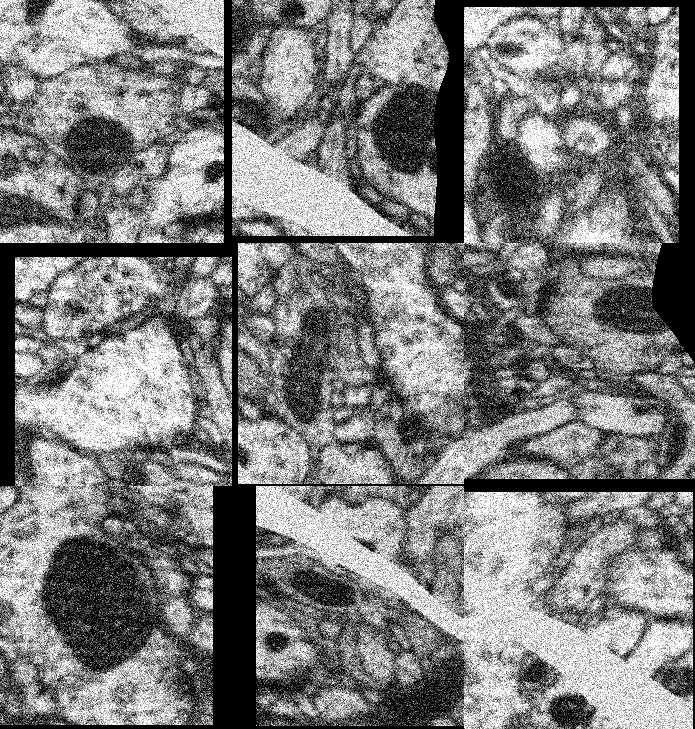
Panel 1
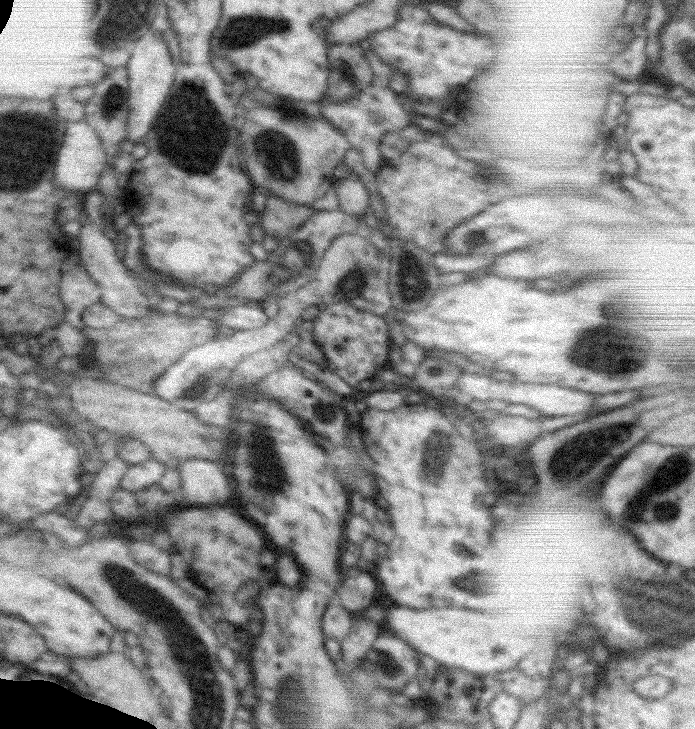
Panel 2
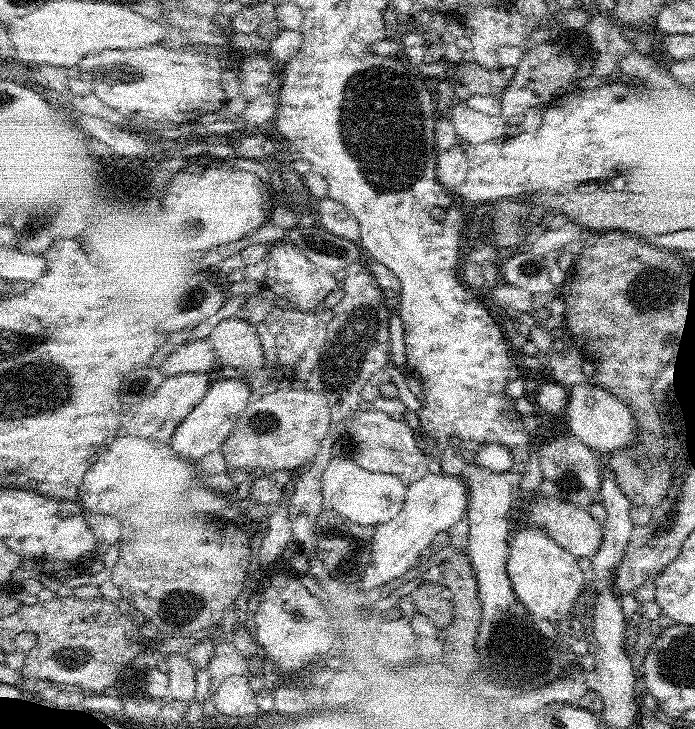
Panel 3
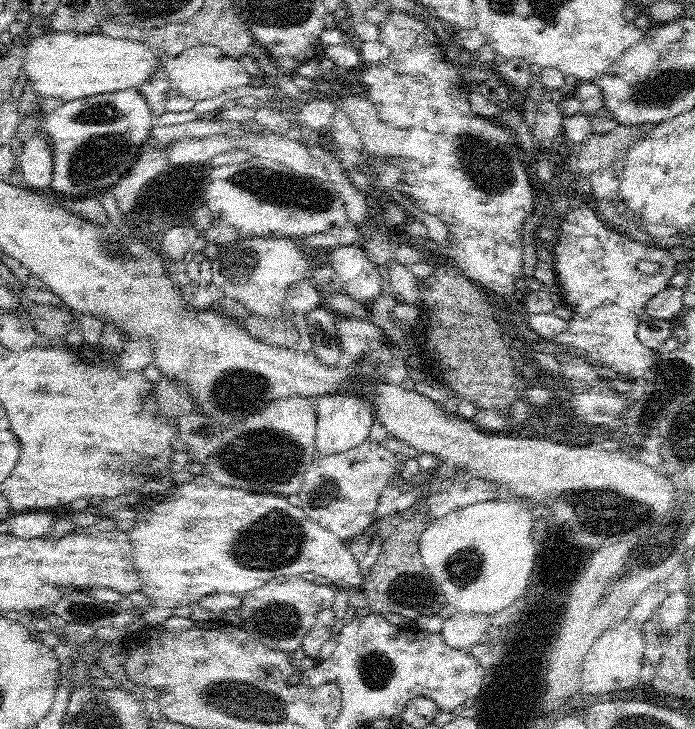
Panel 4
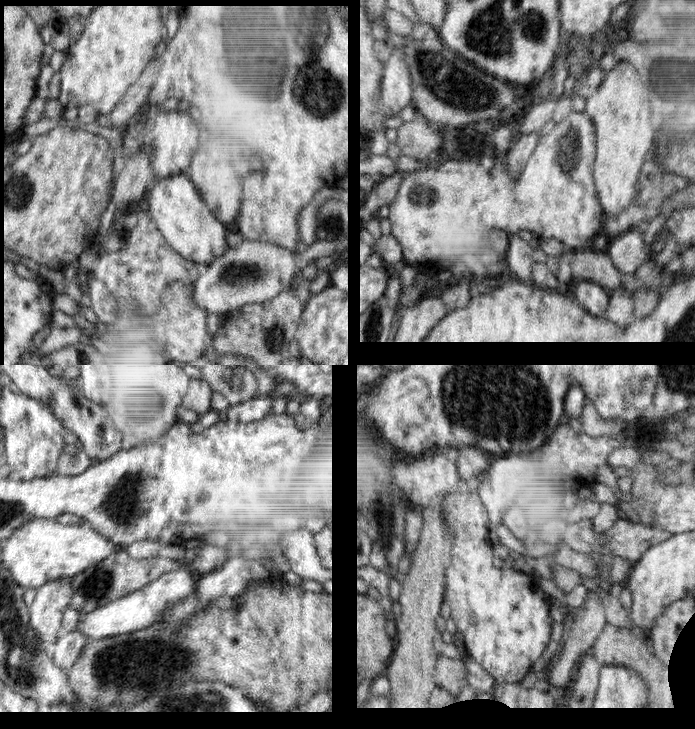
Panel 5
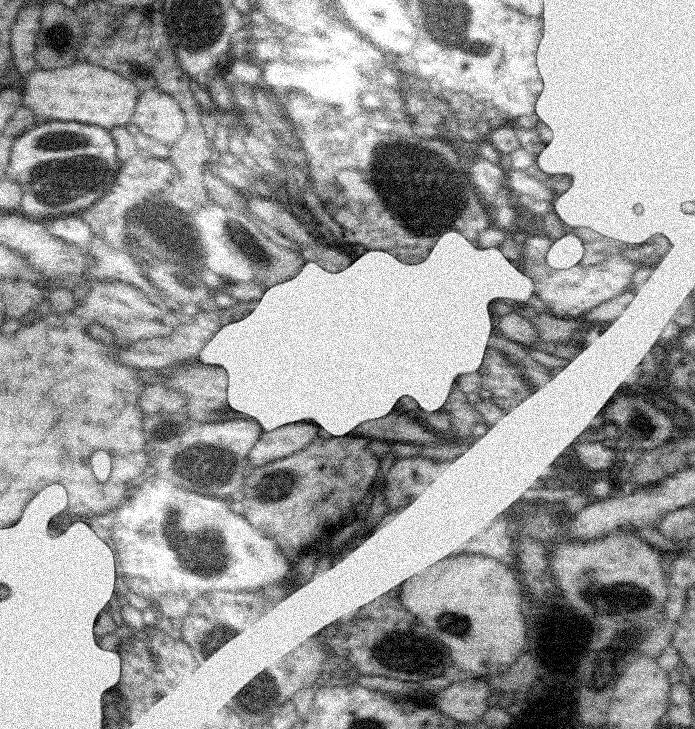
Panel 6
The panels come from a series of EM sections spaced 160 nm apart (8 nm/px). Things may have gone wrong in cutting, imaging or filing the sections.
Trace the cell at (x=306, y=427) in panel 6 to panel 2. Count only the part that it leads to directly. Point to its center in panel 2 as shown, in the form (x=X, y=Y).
(x=523, y=219)

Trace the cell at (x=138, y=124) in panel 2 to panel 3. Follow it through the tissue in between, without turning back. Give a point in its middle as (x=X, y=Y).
(x=543, y=576)

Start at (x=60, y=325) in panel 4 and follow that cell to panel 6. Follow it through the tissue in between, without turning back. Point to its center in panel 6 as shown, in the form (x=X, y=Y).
(x=20, y=296)

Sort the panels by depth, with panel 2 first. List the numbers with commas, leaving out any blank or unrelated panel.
2, 5, 3, 1, 6, 4

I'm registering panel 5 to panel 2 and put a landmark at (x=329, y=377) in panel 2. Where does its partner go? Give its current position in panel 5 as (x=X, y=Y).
(x=384, y=314)

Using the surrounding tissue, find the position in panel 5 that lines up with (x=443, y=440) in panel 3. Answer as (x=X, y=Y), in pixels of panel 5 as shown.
(x=159, y=452)

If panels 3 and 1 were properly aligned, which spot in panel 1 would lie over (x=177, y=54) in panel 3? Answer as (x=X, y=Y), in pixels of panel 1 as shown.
(x=559, y=28)

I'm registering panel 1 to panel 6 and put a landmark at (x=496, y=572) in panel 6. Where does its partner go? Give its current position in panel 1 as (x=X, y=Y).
(x=398, y=509)

